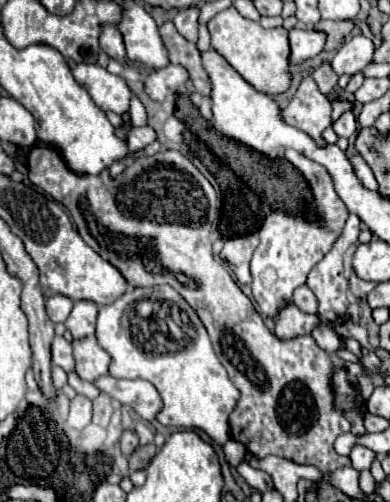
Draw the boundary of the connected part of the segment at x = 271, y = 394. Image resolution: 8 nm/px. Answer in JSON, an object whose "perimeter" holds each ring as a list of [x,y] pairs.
{"perimeter":[[[32,147],[28,167],[32,185],[44,189],[70,211],[86,245],[90,245],[102,259],[118,267],[130,287],[170,285],[196,311],[212,339],[212,347],[220,363],[226,367],[230,381],[240,391],[240,401],[230,413],[232,439],[240,441],[246,451],[258,459],[278,455],[300,465],[314,465],[324,473],[352,465],[350,457],[342,457],[334,449],[334,439],[348,433],[350,423],[340,411],[334,411],[330,391],[330,371],[334,371],[332,359],[310,335],[278,339],[274,333],[270,333],[252,301],[240,291],[230,273],[218,261],[214,261],[208,231],[212,219],[218,217],[218,195],[210,181],[188,157],[184,157],[180,151],[164,149],[152,157],[138,157],[136,161],[130,161],[122,177],[112,179],[108,169],[104,169],[100,175],[78,175],[68,169],[56,149]]]}

